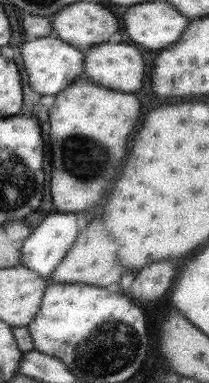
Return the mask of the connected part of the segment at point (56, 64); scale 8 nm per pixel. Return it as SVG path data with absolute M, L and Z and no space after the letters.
M54 35L25 41L19 50L23 68L28 76L28 85L38 95L54 95L70 85L72 81L82 79L83 53Z

